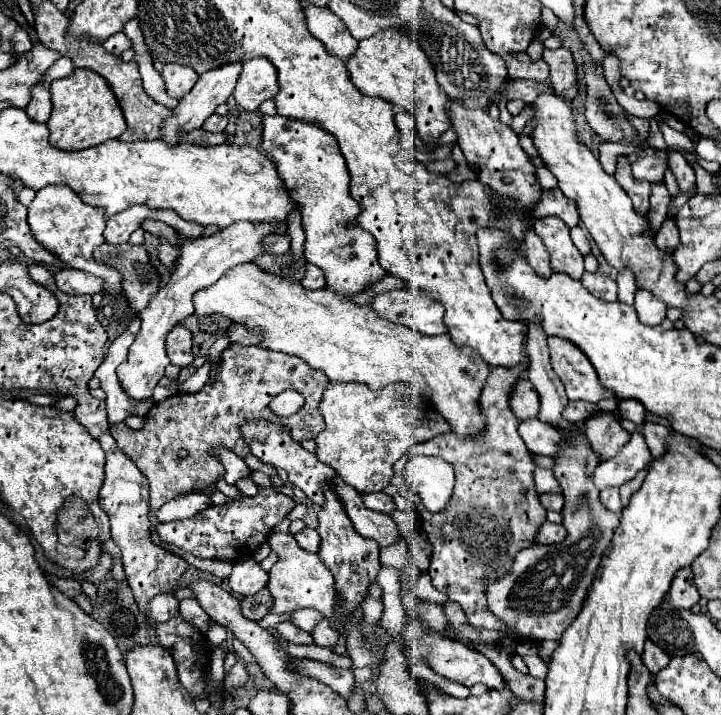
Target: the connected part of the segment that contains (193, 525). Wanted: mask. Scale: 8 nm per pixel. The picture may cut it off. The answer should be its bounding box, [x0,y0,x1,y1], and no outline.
[157,488,295,560]

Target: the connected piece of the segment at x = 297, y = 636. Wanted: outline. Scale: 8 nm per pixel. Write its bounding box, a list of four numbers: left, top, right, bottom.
[275,622,313,646]

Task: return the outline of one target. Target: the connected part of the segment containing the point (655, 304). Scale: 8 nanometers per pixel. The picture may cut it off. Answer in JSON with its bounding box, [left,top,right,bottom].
[633,290,667,326]

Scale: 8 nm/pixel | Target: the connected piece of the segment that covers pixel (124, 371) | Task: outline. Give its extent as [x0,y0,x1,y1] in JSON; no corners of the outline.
[117,222,275,402]

